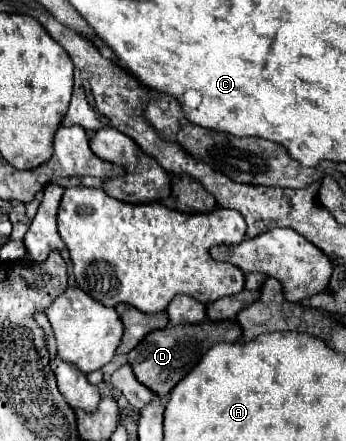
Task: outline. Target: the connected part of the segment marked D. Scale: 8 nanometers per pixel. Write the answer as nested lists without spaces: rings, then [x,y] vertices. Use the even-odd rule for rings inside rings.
[[[204,321],[198,325],[166,325],[164,329],[158,329],[150,335],[146,335],[130,353],[128,353],[128,363],[132,365],[138,381],[152,389],[156,395],[166,397],[172,387],[190,373],[194,365],[202,359],[202,355],[216,343],[220,341],[238,341],[242,337],[242,327],[238,321]]]

